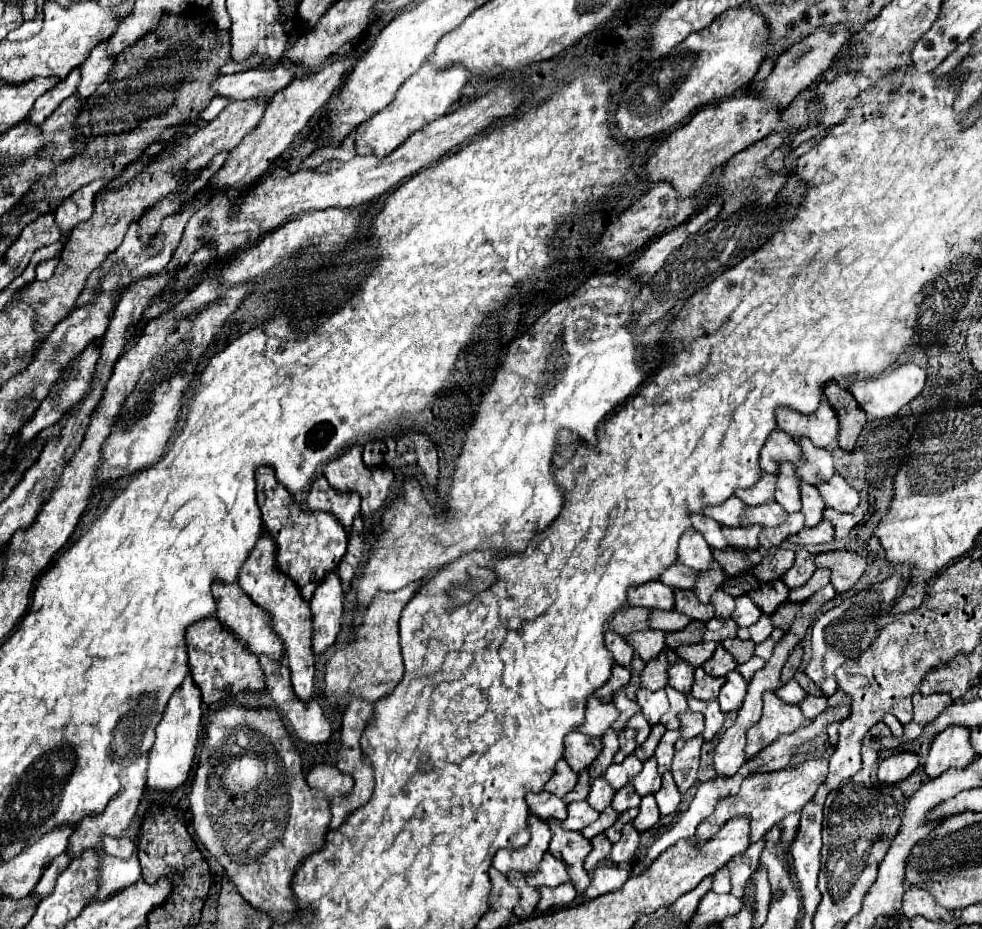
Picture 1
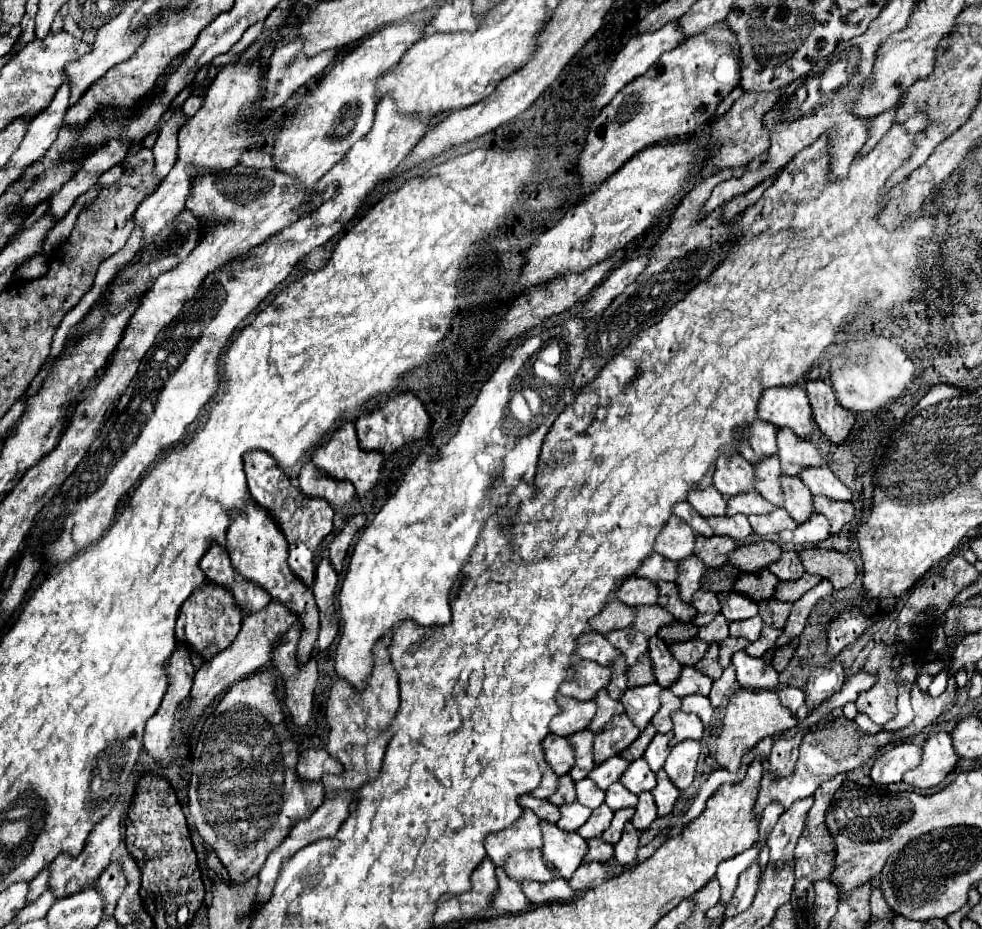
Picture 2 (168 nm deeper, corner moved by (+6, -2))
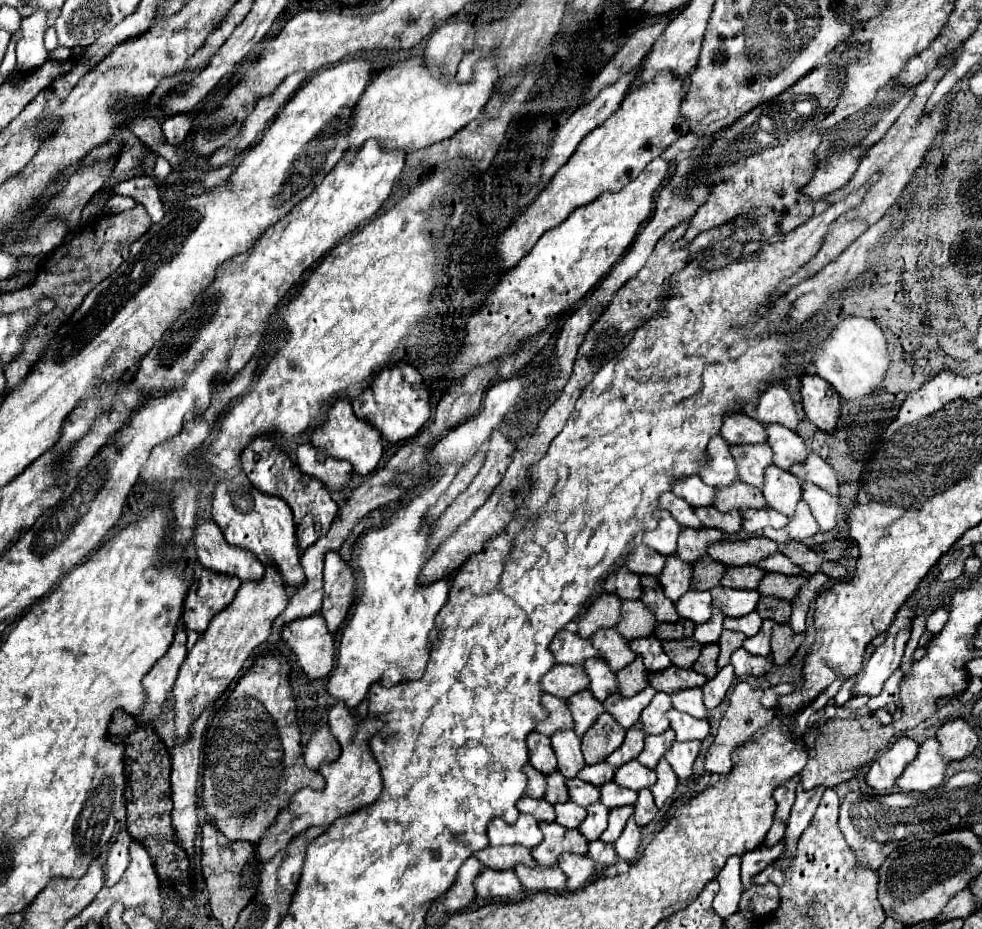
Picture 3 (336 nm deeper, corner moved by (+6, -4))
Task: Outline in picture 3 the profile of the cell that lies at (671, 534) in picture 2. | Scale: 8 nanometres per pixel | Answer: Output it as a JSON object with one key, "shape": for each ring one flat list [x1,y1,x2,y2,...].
{"shape":[[657,509,655,513,657,517,657,527,643,533,643,543,655,551,659,551,661,555,673,555,677,549,677,537,679,537,679,523,671,517,671,513]]}

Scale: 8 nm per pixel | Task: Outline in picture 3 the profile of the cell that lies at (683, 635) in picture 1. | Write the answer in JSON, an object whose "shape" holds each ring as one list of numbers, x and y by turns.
{"shape":[[679,619,675,623,657,623,655,627,655,637,659,637,661,641,665,639,685,639,691,637,695,629,695,623,687,621,687,619]]}

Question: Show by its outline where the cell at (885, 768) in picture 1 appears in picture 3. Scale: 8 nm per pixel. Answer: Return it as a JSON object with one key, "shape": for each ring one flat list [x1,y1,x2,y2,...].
{"shape":[[899,737,893,747,875,759,865,775,865,781,871,789,891,791,895,787,897,777,903,773,909,761,915,759,919,745,909,737]]}

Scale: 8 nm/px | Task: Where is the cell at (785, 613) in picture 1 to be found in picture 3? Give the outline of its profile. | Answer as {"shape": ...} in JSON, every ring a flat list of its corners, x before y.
{"shape":[[761,597,755,611,761,615,761,619,775,619,777,623,785,623,791,615,791,603,779,597]]}

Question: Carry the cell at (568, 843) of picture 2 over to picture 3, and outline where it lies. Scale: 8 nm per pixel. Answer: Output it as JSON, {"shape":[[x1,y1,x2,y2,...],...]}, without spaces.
{"shape":[[545,821,539,823,539,829,543,831,543,841,531,849,531,855,541,867,555,867,563,851,585,855,589,849,589,841,577,829]]}

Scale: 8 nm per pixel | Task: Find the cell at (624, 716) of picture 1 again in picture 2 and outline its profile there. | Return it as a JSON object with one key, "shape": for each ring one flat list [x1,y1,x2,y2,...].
{"shape":[[605,689,597,693,595,703,597,703,597,715,595,715,595,719,591,721,591,725,589,725,589,729,591,729,593,733,603,731,603,727,605,727,605,725,615,717,615,715,625,713,623,703,619,703,619,701,611,699,611,697,607,695,607,691,605,691]]}

